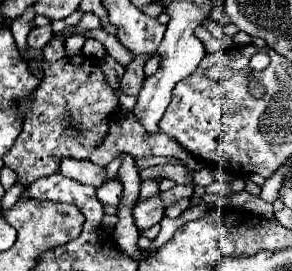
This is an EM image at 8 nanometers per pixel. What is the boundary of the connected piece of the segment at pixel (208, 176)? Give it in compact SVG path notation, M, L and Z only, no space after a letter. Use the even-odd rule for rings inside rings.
M202 168L202 170L192 172L192 178L194 178L194 184L200 184L200 186L210 186L212 182L216 182L214 170L210 170L210 168Z

